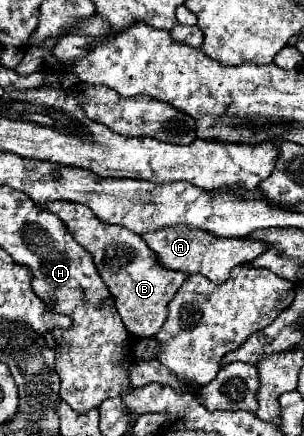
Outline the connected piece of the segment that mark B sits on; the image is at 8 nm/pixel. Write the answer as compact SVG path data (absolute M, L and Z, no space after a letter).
M55 201L55 203L43 203L39 207L55 213L65 223L73 239L93 255L95 267L103 277L103 281L107 283L111 295L115 297L115 307L127 331L137 337L155 335L167 317L167 303L171 301L171 297L177 293L177 289L185 283L189 275L163 269L155 261L155 255L151 255L151 249L147 247L147 243L143 243L143 239L137 233L121 225L109 225L99 221L87 205Z

